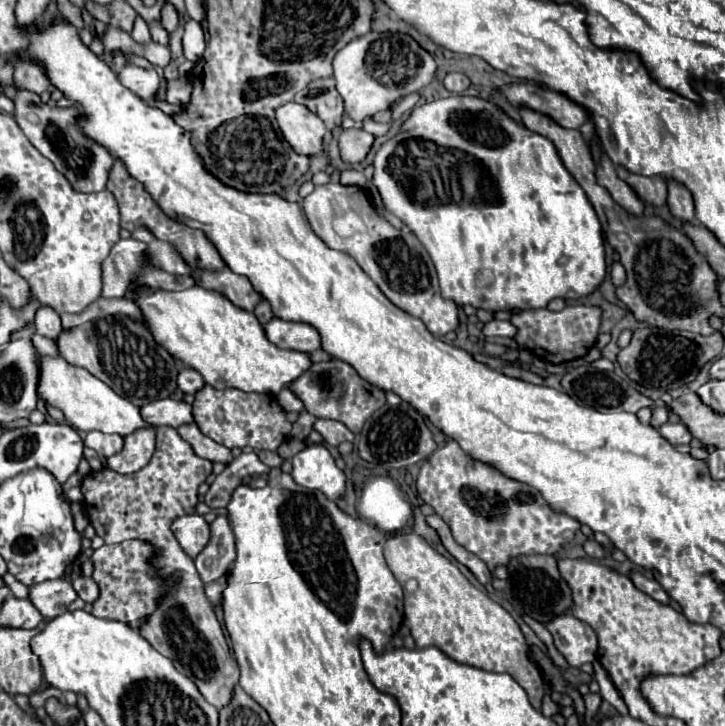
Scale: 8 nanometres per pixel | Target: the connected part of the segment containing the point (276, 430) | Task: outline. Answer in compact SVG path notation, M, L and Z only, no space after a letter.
M205 385L199 393L195 393L193 417L197 427L211 437L213 441L229 447L229 449L269 449L277 451L281 443L285 443L291 435L291 423L287 421L285 409L279 405L277 397L265 393L245 393L241 389L215 389Z

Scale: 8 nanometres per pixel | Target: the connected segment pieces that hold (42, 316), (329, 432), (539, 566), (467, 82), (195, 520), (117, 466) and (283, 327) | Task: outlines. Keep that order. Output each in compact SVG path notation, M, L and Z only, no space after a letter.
M41 307L37 311L37 315L35 315L35 329L37 329L39 335L49 337L49 339L55 339L55 337L59 337L59 333L63 333L61 319L51 307Z
M317 419L313 423L313 429L319 431L325 439L327 445L339 445L341 441L353 441L353 433L339 421L329 421L329 419Z
M523 555L515 557L507 565L509 569L509 579L505 587L505 597L507 601L519 611L519 615L527 613L533 619L547 623L553 617L567 613L571 607L571 589L567 583L561 579L557 571L557 561L553 555Z
M449 73L445 77L445 87L451 93L463 93L463 91L467 91L471 87L471 79L465 73Z
M183 515L173 521L173 533L181 545L181 549L195 559L201 551L203 545L211 539L211 529L209 523L201 515Z
M139 429L125 437L125 445L119 453L105 459L105 467L121 475L137 473L149 463L153 449L155 449L155 429Z
M275 317L265 325L265 333L281 349L293 349L293 351L303 351L303 353L313 353L321 349L319 331L307 323L283 321Z

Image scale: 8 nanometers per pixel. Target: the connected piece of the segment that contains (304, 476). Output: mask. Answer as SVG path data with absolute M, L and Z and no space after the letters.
M311 445L297 453L291 475L297 485L323 491L329 501L339 501L347 493L347 477L337 469L325 445Z

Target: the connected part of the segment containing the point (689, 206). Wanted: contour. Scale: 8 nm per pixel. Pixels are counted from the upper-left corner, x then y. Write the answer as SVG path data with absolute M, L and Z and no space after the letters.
M669 181L669 201L667 201L673 217L681 219L683 223L695 221L695 209L693 209L693 197L687 187L679 185L677 181Z

